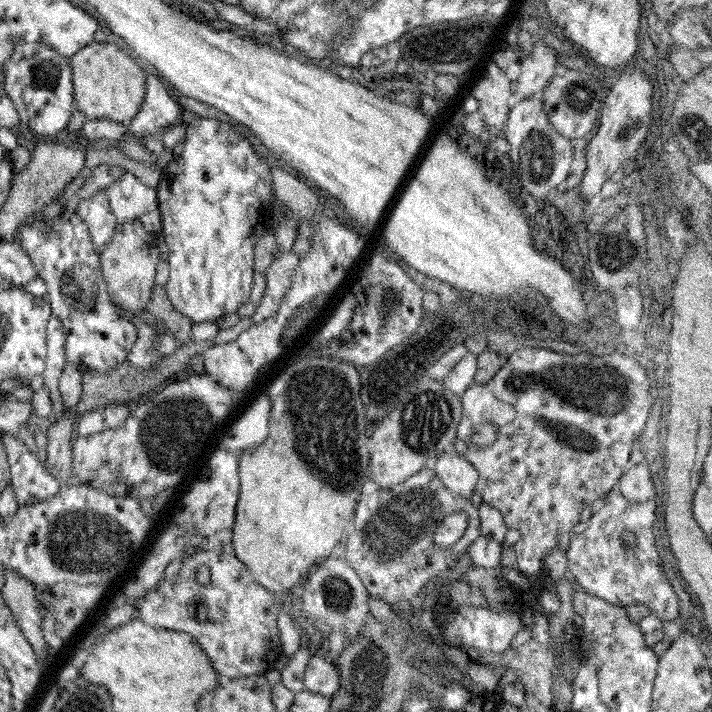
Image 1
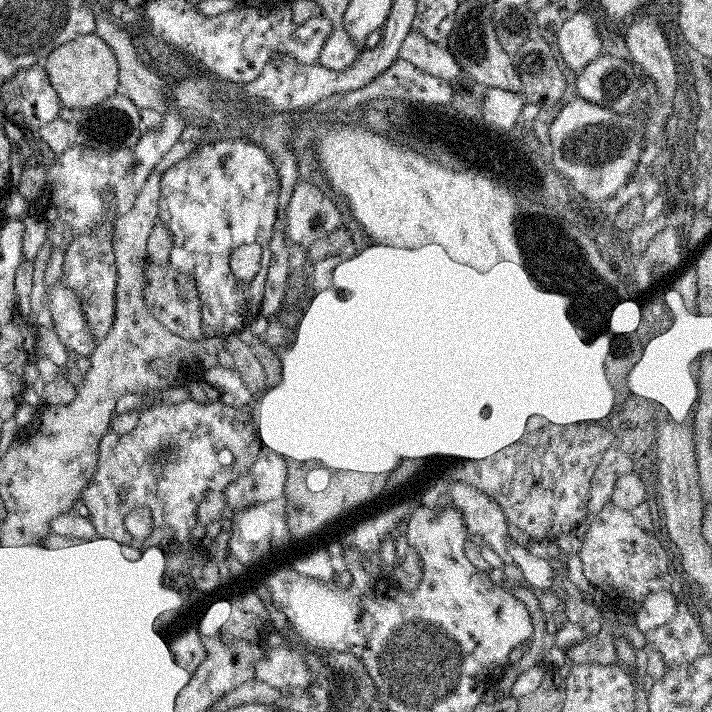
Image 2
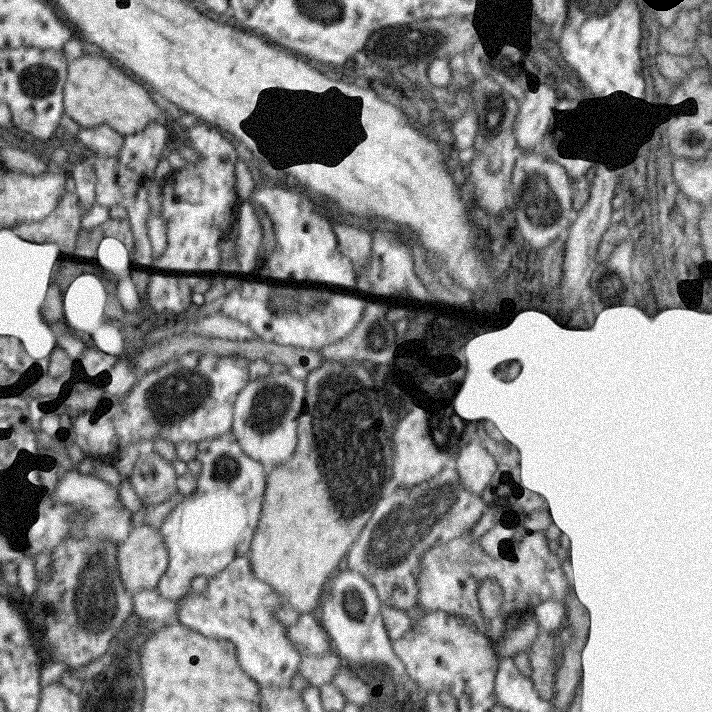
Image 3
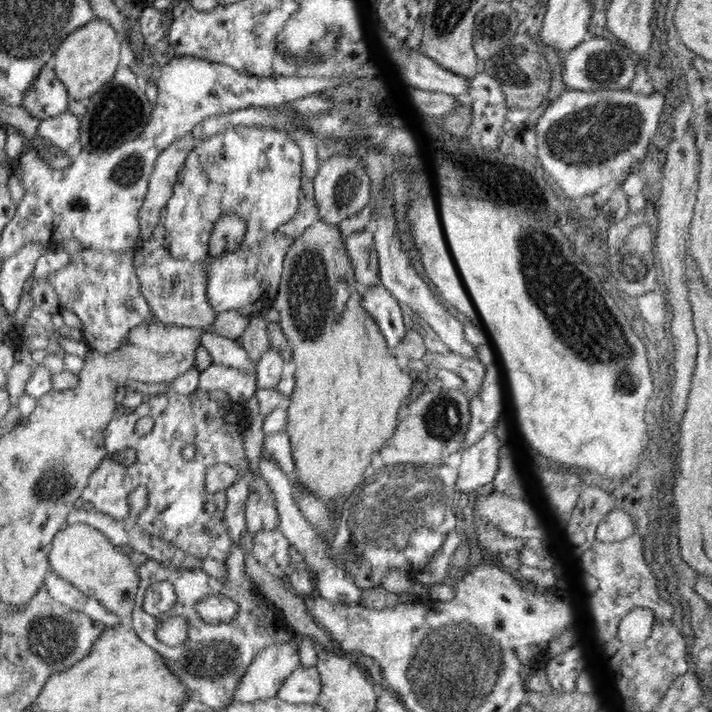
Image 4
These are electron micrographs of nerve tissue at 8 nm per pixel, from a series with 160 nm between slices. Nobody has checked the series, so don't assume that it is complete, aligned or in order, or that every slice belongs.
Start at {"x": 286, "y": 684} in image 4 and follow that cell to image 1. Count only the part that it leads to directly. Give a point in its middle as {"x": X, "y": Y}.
{"x": 321, "y": 677}

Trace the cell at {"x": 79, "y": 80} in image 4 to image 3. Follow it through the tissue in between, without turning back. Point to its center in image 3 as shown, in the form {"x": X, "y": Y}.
{"x": 97, "y": 95}

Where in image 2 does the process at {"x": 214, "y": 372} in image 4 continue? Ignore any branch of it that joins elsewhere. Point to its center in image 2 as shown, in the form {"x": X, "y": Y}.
{"x": 229, "y": 384}

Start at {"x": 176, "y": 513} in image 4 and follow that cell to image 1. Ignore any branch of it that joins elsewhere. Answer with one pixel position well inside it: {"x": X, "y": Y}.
{"x": 193, "y": 429}

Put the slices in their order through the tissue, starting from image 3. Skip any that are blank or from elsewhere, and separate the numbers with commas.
3, 1, 2, 4

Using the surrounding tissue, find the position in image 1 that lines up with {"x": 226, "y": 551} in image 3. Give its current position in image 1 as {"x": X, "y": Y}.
{"x": 203, "y": 549}

